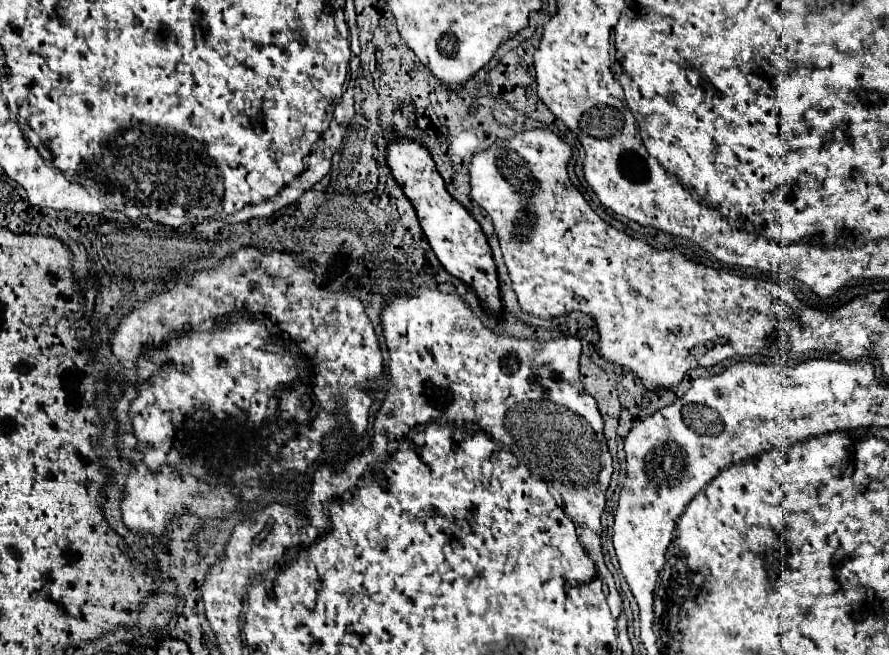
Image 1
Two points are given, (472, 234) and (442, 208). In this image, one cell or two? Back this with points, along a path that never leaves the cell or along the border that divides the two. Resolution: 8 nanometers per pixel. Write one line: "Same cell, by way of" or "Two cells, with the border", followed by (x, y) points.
Same cell, by way of (455, 210)

